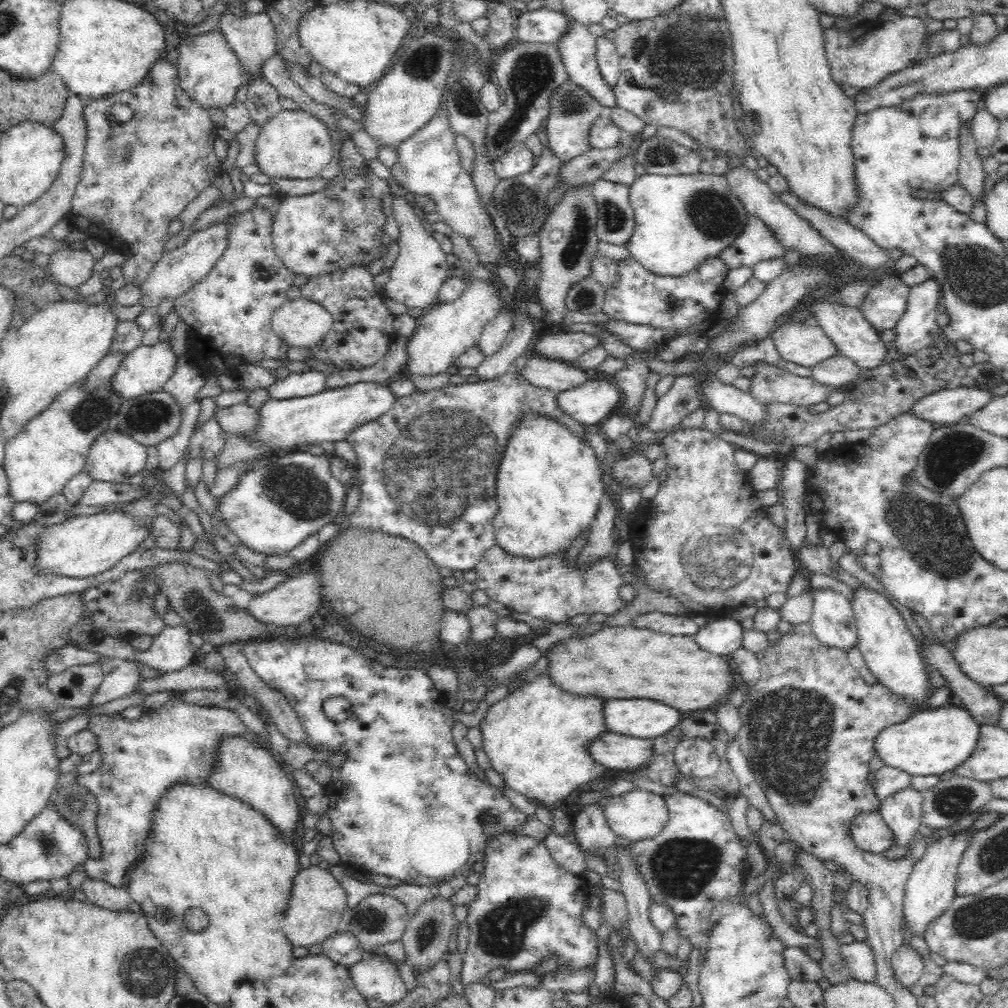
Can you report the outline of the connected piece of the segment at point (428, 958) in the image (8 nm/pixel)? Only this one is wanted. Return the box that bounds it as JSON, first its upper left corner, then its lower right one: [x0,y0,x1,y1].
[401,896,457,974]

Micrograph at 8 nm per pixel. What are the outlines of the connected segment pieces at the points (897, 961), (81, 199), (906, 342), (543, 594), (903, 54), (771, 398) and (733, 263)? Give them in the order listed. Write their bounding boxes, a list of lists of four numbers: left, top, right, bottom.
[[892,945,922,990],[66,57,222,285],[892,278,943,358],[474,545,630,623],[822,15,929,91],[748,362,834,407],[717,216,784,270]]

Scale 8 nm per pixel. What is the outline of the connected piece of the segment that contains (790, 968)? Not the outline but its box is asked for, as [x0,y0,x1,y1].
[782,945,823,982]

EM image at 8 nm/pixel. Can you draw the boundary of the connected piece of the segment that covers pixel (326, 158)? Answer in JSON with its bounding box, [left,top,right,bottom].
[255,109,334,179]

